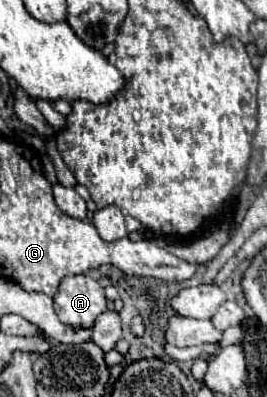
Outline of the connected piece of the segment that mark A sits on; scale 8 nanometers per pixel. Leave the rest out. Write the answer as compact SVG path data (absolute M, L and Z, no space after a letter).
M87 275L65 277L53 301L59 319L73 327L91 327L107 309L103 287Z

